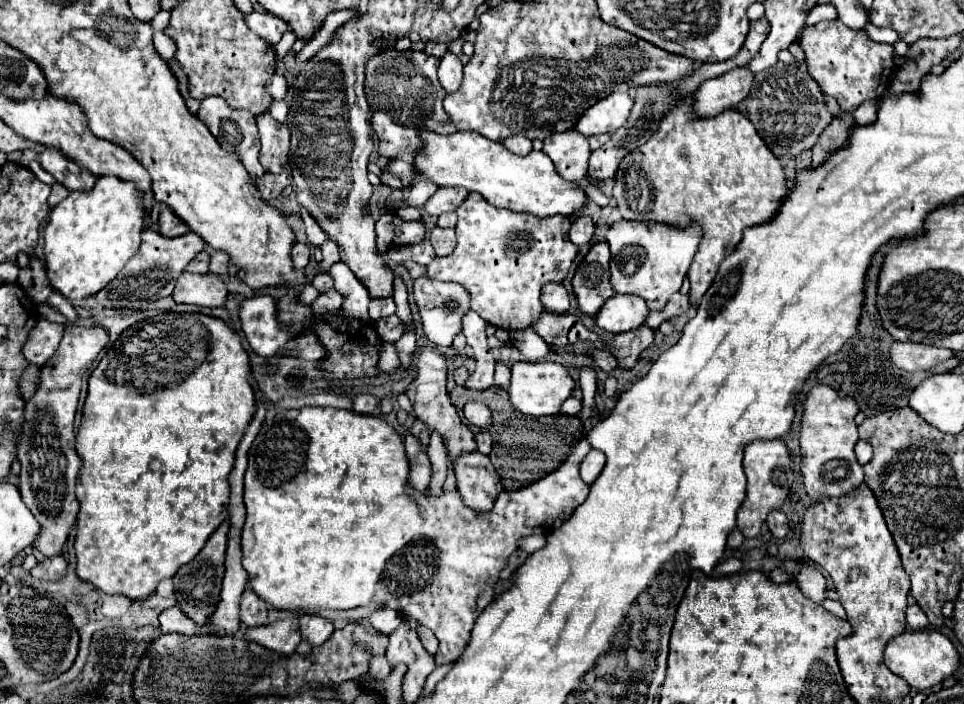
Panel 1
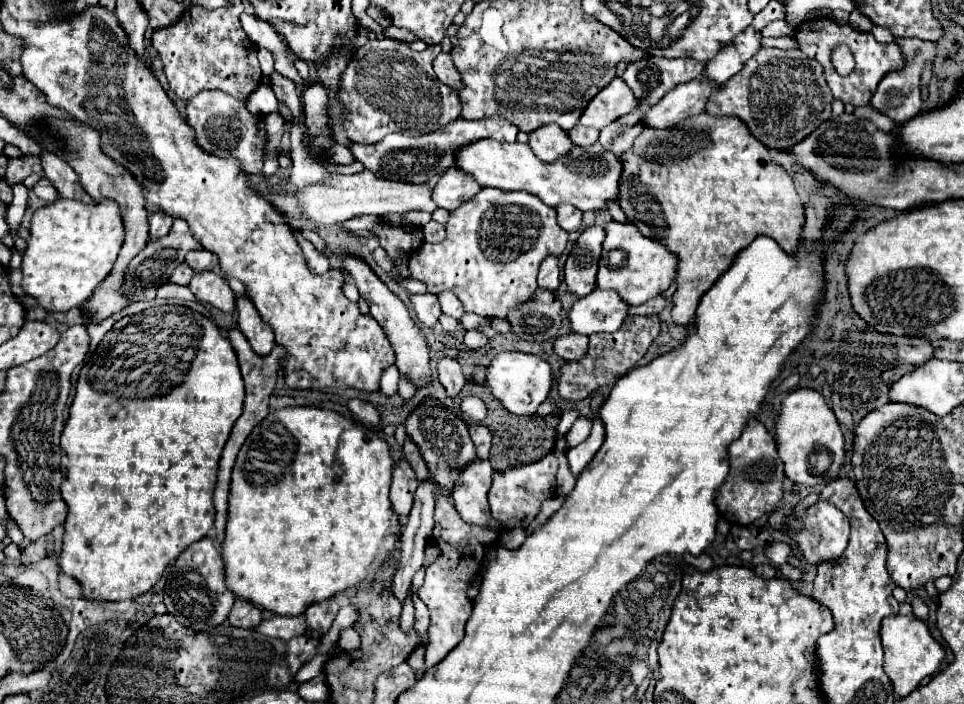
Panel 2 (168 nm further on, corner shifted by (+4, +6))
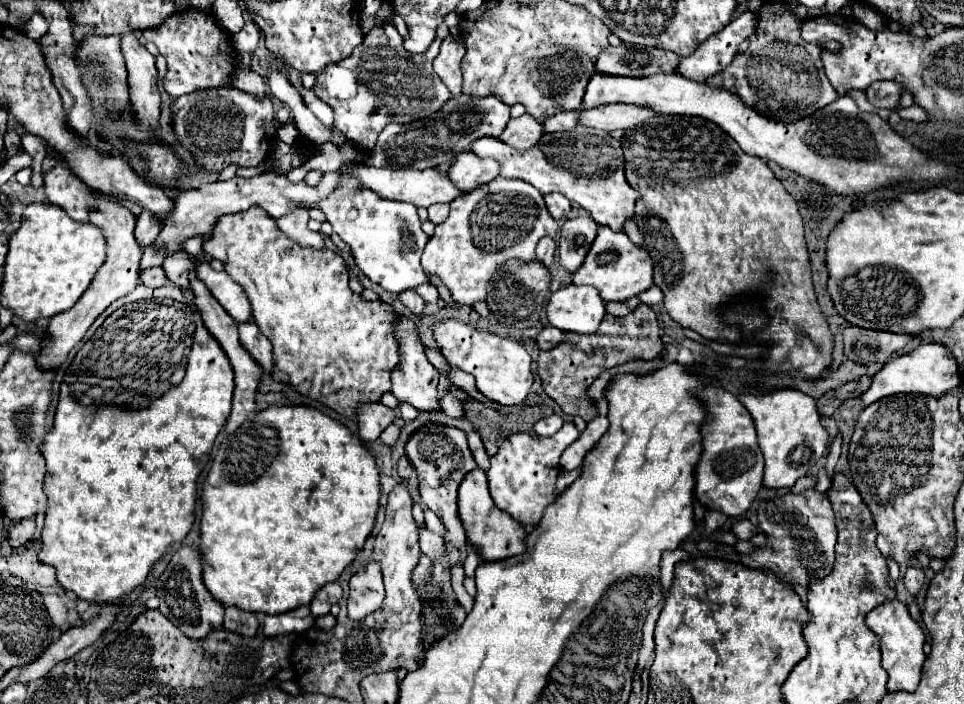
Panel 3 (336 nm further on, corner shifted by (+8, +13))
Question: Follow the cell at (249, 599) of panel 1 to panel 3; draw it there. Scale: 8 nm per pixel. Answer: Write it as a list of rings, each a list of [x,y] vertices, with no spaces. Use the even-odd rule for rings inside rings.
[[[231,605],[225,609],[223,627],[229,631],[235,631],[235,633],[241,633],[241,635],[255,635],[259,629],[259,621],[255,619],[253,613]]]

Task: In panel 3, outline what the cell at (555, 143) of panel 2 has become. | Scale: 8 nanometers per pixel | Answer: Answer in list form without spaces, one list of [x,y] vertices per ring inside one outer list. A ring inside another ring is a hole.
[[[525,113],[525,115],[509,121],[501,139],[515,149],[531,149],[539,143],[539,139],[543,135],[545,135],[543,125],[537,119],[533,119],[533,115]]]

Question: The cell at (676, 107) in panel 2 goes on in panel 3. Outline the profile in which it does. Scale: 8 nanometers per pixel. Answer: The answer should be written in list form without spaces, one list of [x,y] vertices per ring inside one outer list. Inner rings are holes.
[[[601,105],[597,109],[581,109],[581,125],[585,127],[595,127],[595,129],[633,129],[639,123],[645,123],[647,119],[655,117],[657,113],[649,107],[637,107],[637,105]]]

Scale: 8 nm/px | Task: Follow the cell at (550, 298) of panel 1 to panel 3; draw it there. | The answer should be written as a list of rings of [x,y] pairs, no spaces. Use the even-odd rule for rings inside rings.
[[[543,237],[537,243],[537,261],[543,263],[545,267],[553,265],[553,253],[555,253],[555,241],[551,237]]]

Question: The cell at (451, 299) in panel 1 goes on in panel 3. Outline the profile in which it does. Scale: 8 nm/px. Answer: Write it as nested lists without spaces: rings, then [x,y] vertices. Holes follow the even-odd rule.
[[[413,289],[403,291],[403,293],[401,293],[401,301],[403,301],[403,303],[409,307],[409,311],[415,313],[415,315],[421,315],[423,309],[425,309],[425,301],[423,301]]]

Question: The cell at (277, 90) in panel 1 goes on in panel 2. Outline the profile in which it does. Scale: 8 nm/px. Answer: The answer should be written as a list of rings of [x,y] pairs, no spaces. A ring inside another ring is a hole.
[[[259,48],[257,50],[257,58],[259,58],[259,64],[261,64],[261,70],[263,70],[263,74],[265,76],[269,76],[271,72],[273,72],[273,56],[271,56],[271,52],[269,50],[265,50],[265,48]]]

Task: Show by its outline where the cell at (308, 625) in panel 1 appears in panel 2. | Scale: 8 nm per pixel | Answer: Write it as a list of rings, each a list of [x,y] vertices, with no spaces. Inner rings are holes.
[[[329,598],[329,600],[323,600],[323,602],[317,602],[317,604],[311,604],[305,612],[307,616],[307,626],[311,630],[317,630],[321,634],[325,634],[331,624],[333,624],[333,618],[337,616],[337,610],[339,610],[339,604],[335,598]]]

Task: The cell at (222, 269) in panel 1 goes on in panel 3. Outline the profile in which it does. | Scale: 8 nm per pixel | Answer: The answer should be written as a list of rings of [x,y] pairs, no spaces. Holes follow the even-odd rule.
[[[175,251],[169,255],[163,263],[165,273],[169,273],[171,283],[179,285],[189,285],[189,271],[199,267],[199,259],[195,255],[189,255],[187,251]]]

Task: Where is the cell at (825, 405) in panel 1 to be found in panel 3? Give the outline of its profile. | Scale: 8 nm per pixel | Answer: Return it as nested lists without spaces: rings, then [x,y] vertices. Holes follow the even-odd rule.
[[[779,389],[775,393],[769,393],[765,397],[753,397],[753,395],[741,395],[739,401],[749,409],[755,427],[757,427],[757,437],[759,445],[765,457],[765,485],[767,487],[791,487],[795,485],[797,479],[809,475],[809,471],[817,465],[819,459],[825,457],[829,449],[829,433],[821,425],[821,415],[817,409],[817,403],[813,397],[809,397],[803,391],[797,389]]]

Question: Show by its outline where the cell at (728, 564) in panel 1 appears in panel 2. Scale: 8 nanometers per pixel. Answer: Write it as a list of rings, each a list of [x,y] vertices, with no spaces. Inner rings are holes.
[[[686,553],[684,554],[683,559],[687,564],[701,571],[707,571],[714,567],[712,558],[705,553],[697,557]]]

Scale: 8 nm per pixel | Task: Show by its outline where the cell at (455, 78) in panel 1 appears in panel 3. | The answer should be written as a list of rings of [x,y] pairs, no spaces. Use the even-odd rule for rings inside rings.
[[[447,37],[441,43],[441,51],[433,61],[435,73],[441,77],[441,81],[447,85],[453,97],[461,95],[461,59],[465,55],[465,45],[461,37]]]

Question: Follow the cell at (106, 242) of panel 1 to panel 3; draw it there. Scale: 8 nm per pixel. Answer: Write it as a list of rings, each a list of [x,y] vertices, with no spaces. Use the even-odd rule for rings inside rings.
[[[53,203],[25,205],[21,227],[9,241],[1,303],[25,321],[53,317],[71,309],[105,263],[105,249],[101,227],[75,221],[63,207]]]

